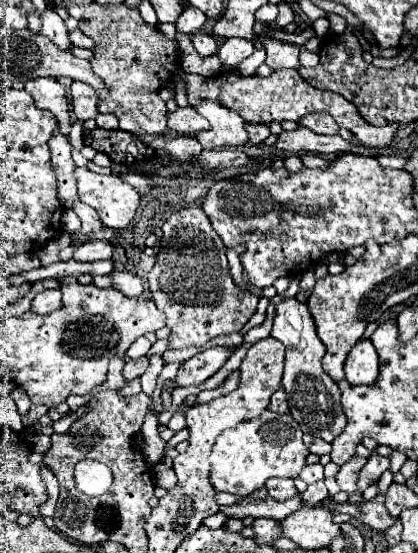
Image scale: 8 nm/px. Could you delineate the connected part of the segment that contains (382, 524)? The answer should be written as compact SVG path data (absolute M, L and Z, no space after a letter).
M383 494L375 496L373 500L365 500L365 502L361 500L359 504L349 504L349 502L335 504L333 498L329 496L321 504L327 506L335 514L349 514L359 524L365 524L365 526L369 526L373 530L387 530L395 522L395 518L389 516L389 512L387 512L387 508L383 504Z

